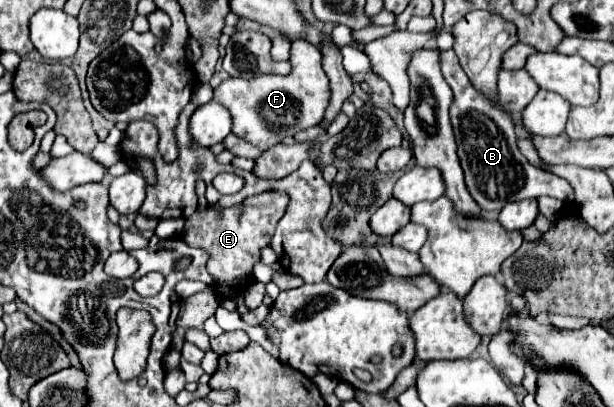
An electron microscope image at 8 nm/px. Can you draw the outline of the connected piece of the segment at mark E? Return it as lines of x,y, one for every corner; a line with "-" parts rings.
265,191
265,193
259,193
259,195
247,197
241,205
229,207
229,209
211,209
211,207
197,209
191,217
185,219
181,239
187,245
205,249
209,253
207,269
211,271
213,277
217,277
217,285
211,285
203,293
195,293
195,295
191,295
183,301
181,313
179,313
179,319
177,319
177,331
173,335
173,347
175,349
181,349
181,345
185,341
185,331
189,327
203,329
205,319
215,313
215,309
219,307
219,303
223,299
231,297
233,293
237,293
241,289
245,291
249,285
255,283
255,279
249,279
241,287
235,285
245,273
249,273
249,277
253,277
253,263
257,259
261,259
261,249
269,245
269,241
275,233
275,225
285,215
287,205
289,205
287,193

